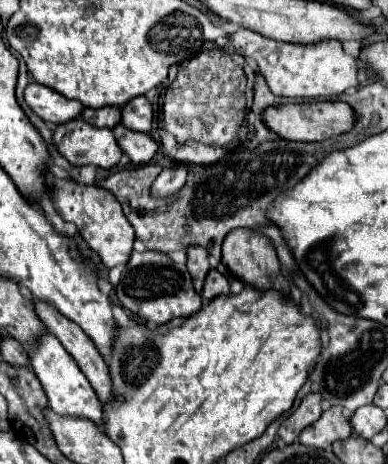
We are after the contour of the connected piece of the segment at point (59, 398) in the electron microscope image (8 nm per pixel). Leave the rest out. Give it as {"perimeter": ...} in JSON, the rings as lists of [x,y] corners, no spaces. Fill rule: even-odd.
{"perimeter":[[[43,335],[43,339],[39,341],[39,347],[29,351],[29,357],[31,357],[31,367],[33,367],[37,379],[41,381],[41,385],[45,389],[51,411],[55,411],[57,415],[91,419],[93,423],[99,425],[101,431],[105,431],[105,427],[103,427],[103,407],[101,407],[99,397],[91,389],[91,383],[81,373],[75,359],[67,353],[67,349],[63,349],[63,345],[53,335]]]}

